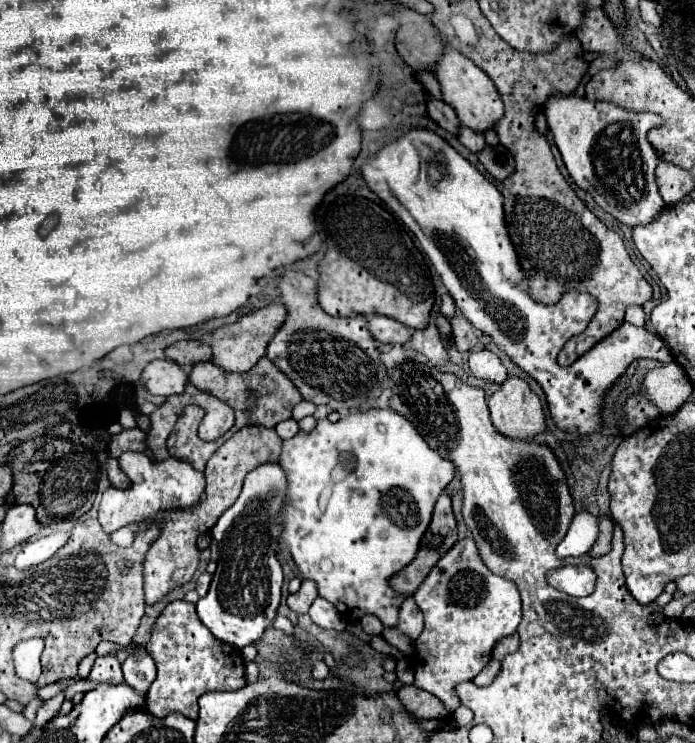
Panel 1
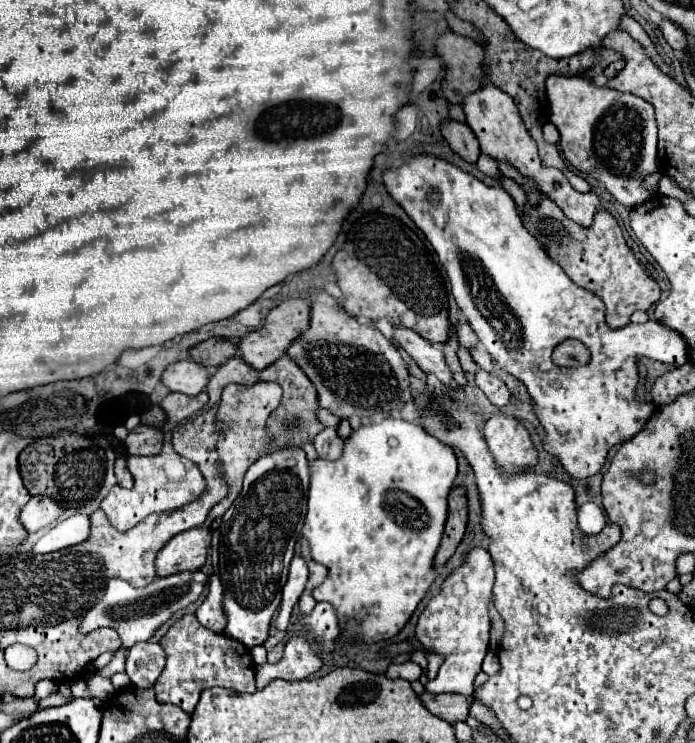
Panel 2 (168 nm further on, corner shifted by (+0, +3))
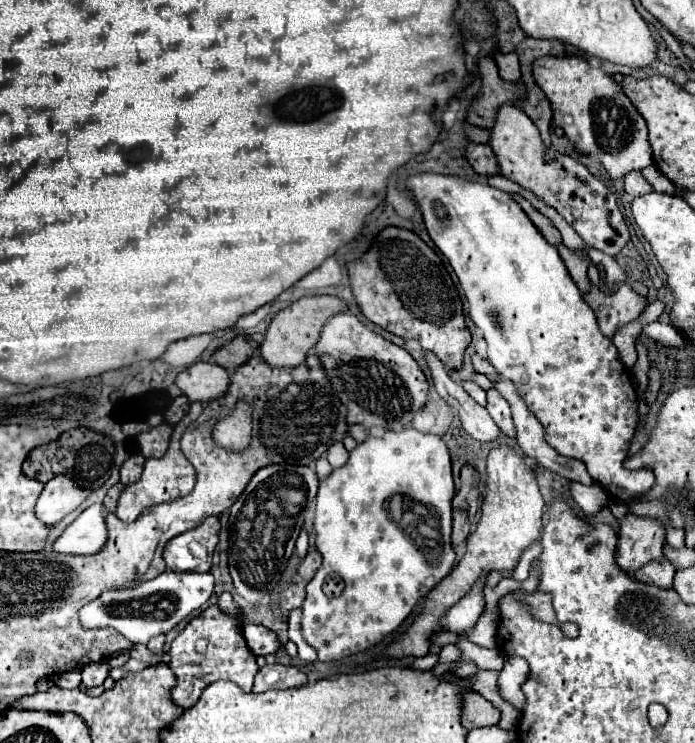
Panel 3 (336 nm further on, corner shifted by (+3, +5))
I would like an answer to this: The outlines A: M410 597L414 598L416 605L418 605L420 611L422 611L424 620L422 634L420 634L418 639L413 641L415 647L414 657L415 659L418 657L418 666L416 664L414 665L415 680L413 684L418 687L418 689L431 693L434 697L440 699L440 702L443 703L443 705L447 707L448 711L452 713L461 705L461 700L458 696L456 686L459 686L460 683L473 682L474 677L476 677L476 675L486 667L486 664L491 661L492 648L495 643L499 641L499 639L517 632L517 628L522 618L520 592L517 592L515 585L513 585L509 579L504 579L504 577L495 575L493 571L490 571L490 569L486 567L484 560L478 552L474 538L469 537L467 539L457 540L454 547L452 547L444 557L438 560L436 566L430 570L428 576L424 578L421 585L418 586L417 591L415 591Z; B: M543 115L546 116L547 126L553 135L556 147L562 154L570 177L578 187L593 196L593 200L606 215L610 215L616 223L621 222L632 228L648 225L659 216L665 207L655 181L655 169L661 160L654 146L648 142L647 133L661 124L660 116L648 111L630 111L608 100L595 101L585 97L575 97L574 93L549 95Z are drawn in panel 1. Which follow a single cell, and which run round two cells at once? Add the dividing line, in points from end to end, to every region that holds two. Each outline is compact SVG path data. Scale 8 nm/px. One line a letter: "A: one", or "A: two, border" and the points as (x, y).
A: one
B: one

